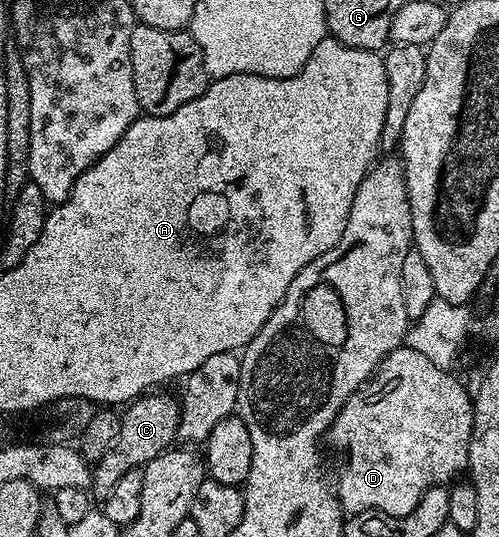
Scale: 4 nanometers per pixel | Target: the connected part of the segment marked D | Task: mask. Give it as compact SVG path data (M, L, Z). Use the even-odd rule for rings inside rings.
M403 344L386 354L372 378L343 404L333 421L331 438L333 434L334 444L341 449L341 487L338 485L335 493L346 515L378 510L396 518L407 516L430 488L452 483L466 471L473 427L473 399L470 391L465 391L464 384L449 373L453 372L431 364L423 352L415 352Z

